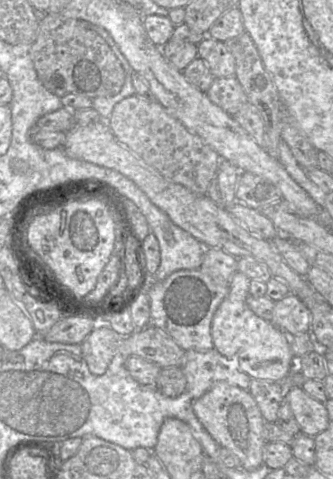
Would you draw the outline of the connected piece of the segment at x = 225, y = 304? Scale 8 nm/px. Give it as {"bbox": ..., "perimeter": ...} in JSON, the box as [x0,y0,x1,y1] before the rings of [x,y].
{"bbox":[211,272,295,382],"perimeter":[[[236,272],[229,281],[229,291],[214,314],[211,324],[211,336],[213,348],[226,357],[236,359],[240,369],[252,379],[263,379],[272,382],[283,382],[293,372],[295,358],[290,347],[290,336],[282,331],[271,321],[257,316],[247,305],[246,298],[249,294],[249,286],[252,279],[243,273]]]}

